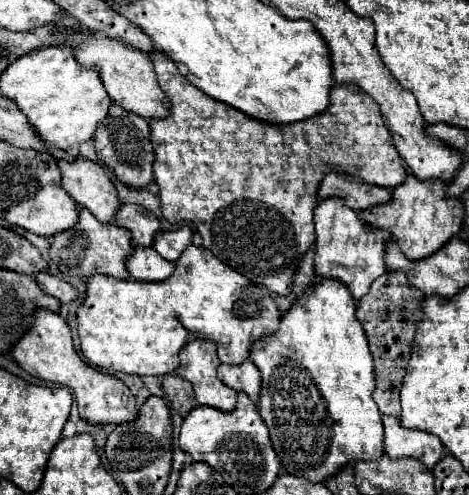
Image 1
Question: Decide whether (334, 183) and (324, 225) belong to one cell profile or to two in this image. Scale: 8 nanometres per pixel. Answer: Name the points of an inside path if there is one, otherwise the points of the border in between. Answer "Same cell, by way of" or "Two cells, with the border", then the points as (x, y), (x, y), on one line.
Two cells, with the border (318, 203), (321, 203), (323, 200), (327, 200), (327, 198), (340, 198), (349, 208), (351, 208), (351, 210), (354, 210), (355, 212), (359, 213)

